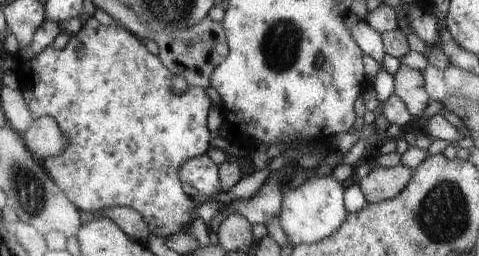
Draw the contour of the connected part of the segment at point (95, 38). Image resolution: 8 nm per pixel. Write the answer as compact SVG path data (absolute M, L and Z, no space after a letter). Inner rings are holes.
M93 16L86 17L84 25L81 30L71 35L69 42L63 48L53 48L52 44L45 46L40 52L34 54L30 58L23 60L18 66L17 74L19 89L29 108L29 114L34 120L39 116L47 115L55 119L59 130L63 132L63 136L67 136L67 146L57 153L55 156L47 156L42 163L47 169L47 174L53 181L53 184L61 192L63 196L83 212L96 211L99 208L112 206L127 206L139 212L143 222L147 224L149 233L165 238L173 233L181 233L183 226L191 224L197 218L197 206L200 205L199 200L187 196L181 189L181 182L178 178L177 170L185 160L191 160L196 156L205 154L207 148L210 146L209 138L211 132L207 128L207 110L211 105L209 98L205 94L205 89L201 87L185 88L181 94L175 94L171 90L171 72L161 64L161 60L156 55L149 53L145 49L144 41L139 39L136 35L124 29L117 22L109 25L101 25ZM78 48L82 49L82 55L77 56Z

